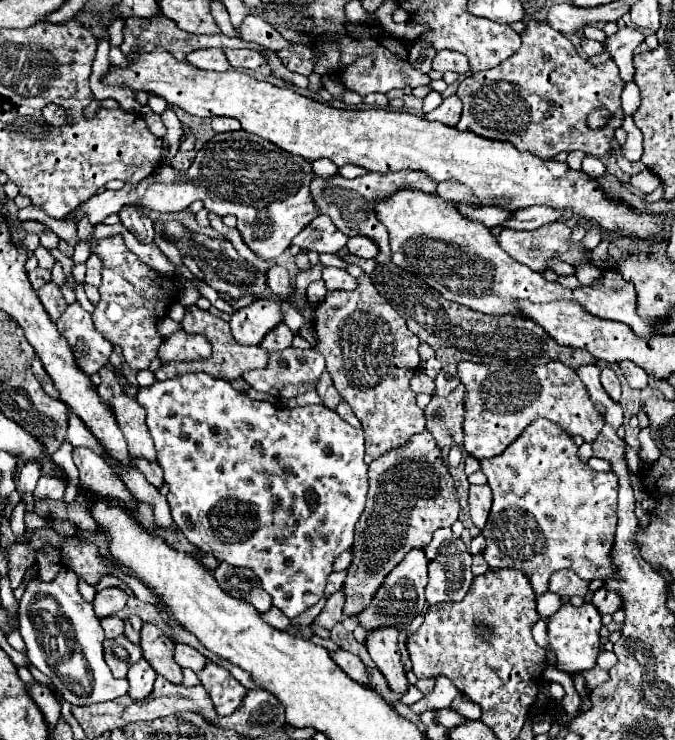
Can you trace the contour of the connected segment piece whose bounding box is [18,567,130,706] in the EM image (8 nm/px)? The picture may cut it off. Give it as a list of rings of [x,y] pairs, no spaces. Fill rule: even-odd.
[[[62,567],[52,581],[42,581],[38,573],[24,579],[26,589],[20,599],[18,619],[20,619],[20,633],[26,643],[28,659],[52,679],[54,689],[60,693],[64,701],[75,706],[88,706],[112,701],[128,693],[128,679],[112,677],[102,651],[104,629],[100,619],[94,615],[92,603],[84,601],[78,591],[78,575],[72,569]],[[80,655],[84,661],[86,671],[68,675],[66,673],[66,659],[74,659]]]

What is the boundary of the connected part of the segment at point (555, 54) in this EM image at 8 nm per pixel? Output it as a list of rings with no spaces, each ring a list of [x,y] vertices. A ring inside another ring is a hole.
[[[528,21],[520,37],[522,47],[500,67],[472,73],[458,85],[464,111],[456,129],[472,131],[486,139],[510,141],[518,151],[532,151],[542,159],[576,149],[594,157],[612,151],[610,139],[624,117],[620,107],[624,81],[618,75],[616,63],[608,59],[604,65],[592,67],[564,35],[542,21]],[[596,107],[604,107],[612,115],[608,127],[600,131],[588,127],[588,115]]]

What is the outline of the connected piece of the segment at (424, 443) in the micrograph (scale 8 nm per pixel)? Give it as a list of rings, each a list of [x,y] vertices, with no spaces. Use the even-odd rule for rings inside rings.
[[[428,431],[408,439],[402,447],[384,453],[368,467],[368,501],[356,525],[356,541],[352,547],[352,565],[344,581],[344,615],[352,617],[372,603],[372,595],[380,589],[386,575],[412,549],[424,549],[436,529],[452,527],[458,519],[458,497],[454,481],[440,457],[440,449]]]

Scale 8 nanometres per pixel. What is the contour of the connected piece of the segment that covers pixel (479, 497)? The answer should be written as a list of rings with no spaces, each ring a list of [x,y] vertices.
[[[470,485],[470,495],[468,495],[468,503],[470,503],[470,515],[472,521],[478,529],[484,529],[488,513],[492,509],[492,491],[488,485]]]

